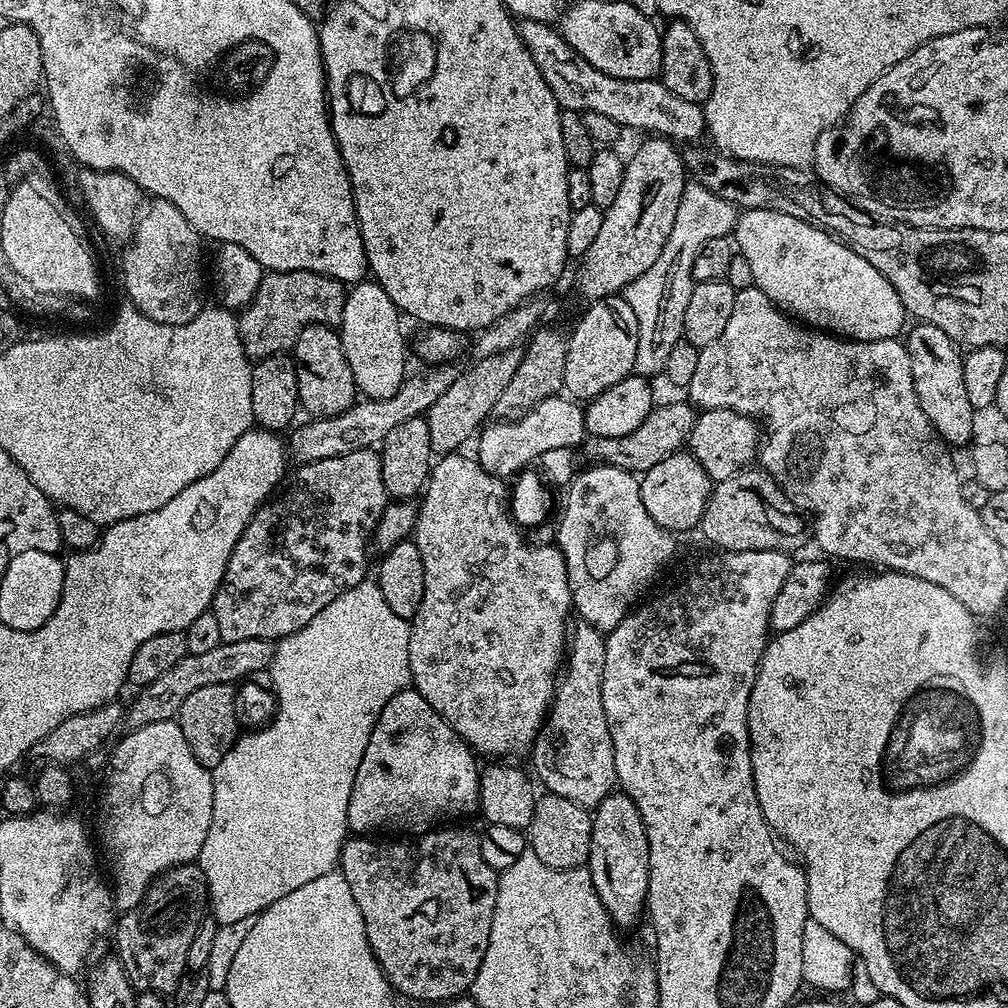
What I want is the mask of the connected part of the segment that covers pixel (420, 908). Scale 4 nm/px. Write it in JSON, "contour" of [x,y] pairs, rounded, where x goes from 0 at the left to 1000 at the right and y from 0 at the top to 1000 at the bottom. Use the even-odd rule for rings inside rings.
{"contour":[[[437,819],[432,823],[418,825],[412,831],[385,831],[389,833],[373,833],[377,831],[370,831],[365,827],[353,827],[348,831],[342,832],[340,841],[337,844],[337,851],[335,861],[342,871],[346,873],[350,881],[351,891],[354,892],[354,897],[358,901],[359,911],[362,913],[362,925],[365,928],[365,934],[369,937],[369,944],[373,947],[373,952],[377,956],[377,961],[381,963],[382,968],[385,969],[385,975],[389,977],[394,985],[397,984],[401,988],[406,988],[409,992],[434,992],[439,994],[441,992],[450,992],[459,989],[461,985],[467,981],[470,970],[474,966],[474,962],[478,958],[478,950],[482,946],[482,938],[486,935],[486,919],[490,915],[490,903],[492,902],[492,892],[494,891],[494,865],[493,862],[486,860],[482,855],[482,851],[478,851],[478,839],[476,838],[476,829],[473,826],[468,826],[464,821],[452,821],[456,819]]]}

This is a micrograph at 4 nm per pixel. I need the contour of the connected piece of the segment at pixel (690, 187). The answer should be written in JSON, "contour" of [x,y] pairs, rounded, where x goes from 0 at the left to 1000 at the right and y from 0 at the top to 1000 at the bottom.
{"contour":[[[687,181],[680,186],[679,191],[675,193],[675,207],[671,213],[671,236],[661,240],[657,252],[653,252],[653,260],[649,260],[649,264],[645,264],[641,272],[629,276],[629,280],[619,285],[617,291],[619,299],[629,308],[631,322],[635,328],[630,372],[648,375],[647,373],[655,373],[660,368],[666,345],[679,332],[681,300],[685,300],[688,281],[688,256],[700,240],[719,237],[729,227],[731,213],[731,207],[727,203],[712,196],[707,190],[701,190],[695,183]]]}

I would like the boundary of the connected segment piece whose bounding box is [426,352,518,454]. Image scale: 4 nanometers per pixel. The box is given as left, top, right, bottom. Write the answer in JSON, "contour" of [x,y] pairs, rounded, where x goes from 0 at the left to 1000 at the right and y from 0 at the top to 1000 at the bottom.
{"contour":[[[495,349],[489,353],[478,353],[471,358],[473,361],[469,365],[461,364],[456,373],[450,375],[450,379],[446,379],[446,383],[438,390],[438,395],[435,395],[435,399],[431,399],[431,403],[427,403],[423,410],[430,449],[451,449],[459,445],[456,443],[468,432],[468,436],[473,432],[477,422],[488,413],[488,403],[494,393],[506,375],[510,373],[513,358],[511,352],[502,349]]]}

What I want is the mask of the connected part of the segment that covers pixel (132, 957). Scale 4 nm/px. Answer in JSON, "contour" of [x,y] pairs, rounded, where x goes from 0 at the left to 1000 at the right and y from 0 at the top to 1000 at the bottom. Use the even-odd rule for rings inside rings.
{"contour":[[[197,856],[179,857],[170,861],[161,869],[156,869],[147,881],[142,893],[132,896],[123,910],[118,910],[113,921],[115,940],[118,951],[129,965],[129,971],[136,981],[146,982],[154,986],[174,985],[178,974],[187,964],[187,947],[188,935],[192,935],[192,927],[196,927],[196,919],[204,911],[207,900],[206,873]]]}

